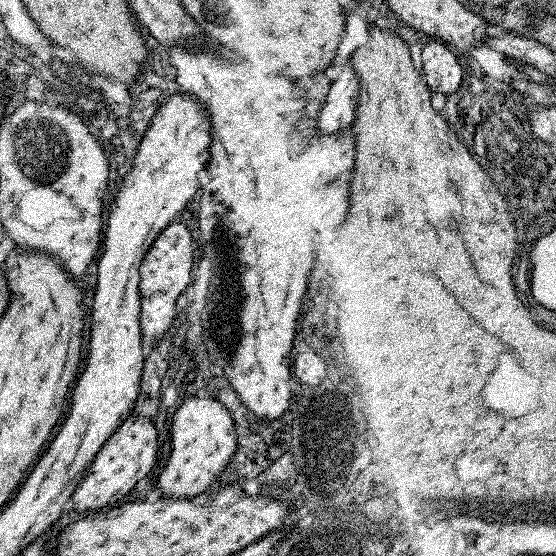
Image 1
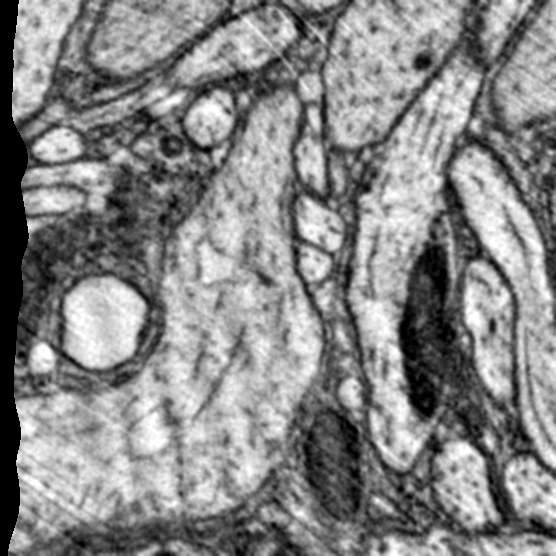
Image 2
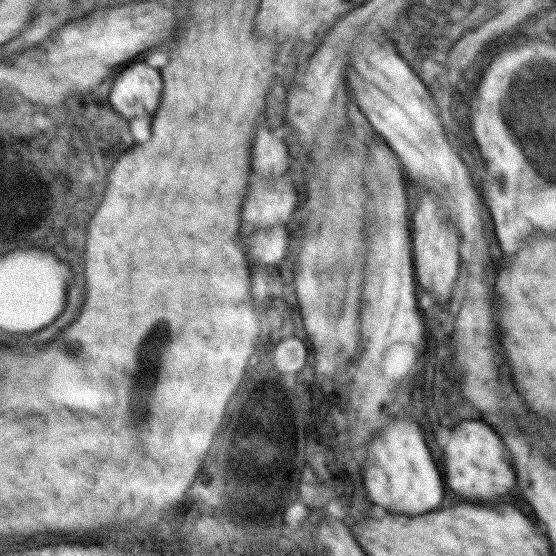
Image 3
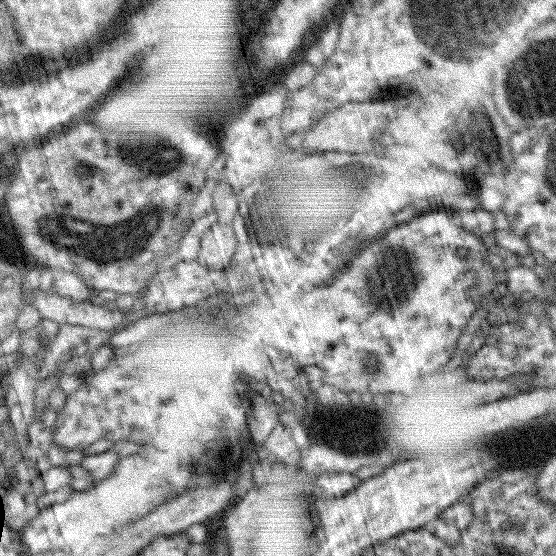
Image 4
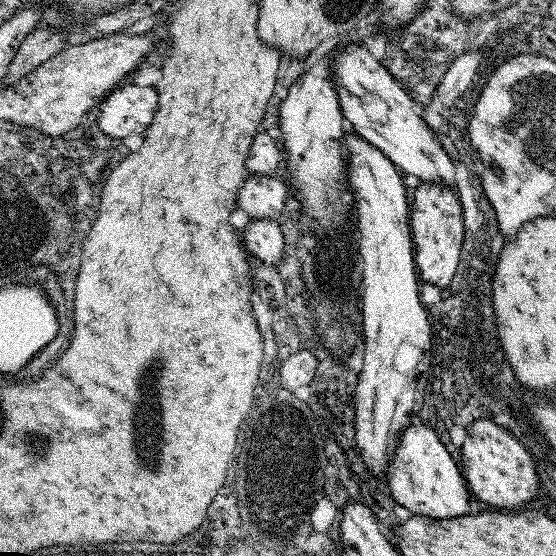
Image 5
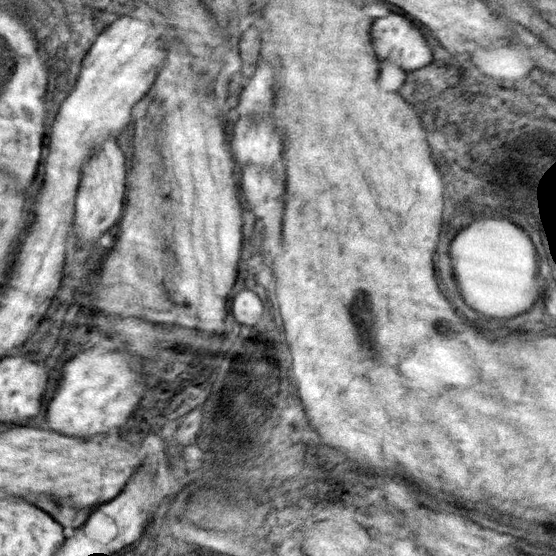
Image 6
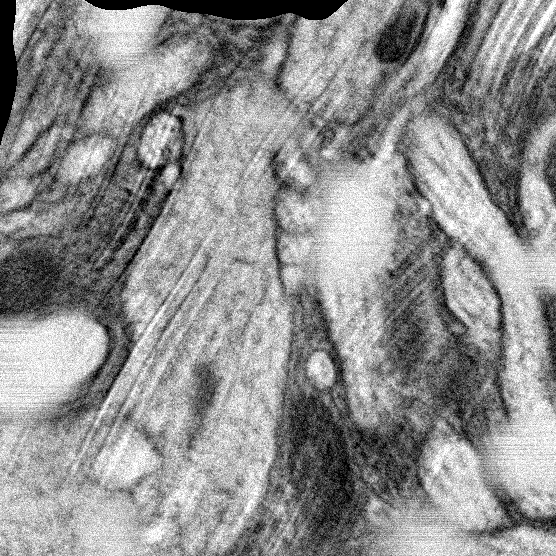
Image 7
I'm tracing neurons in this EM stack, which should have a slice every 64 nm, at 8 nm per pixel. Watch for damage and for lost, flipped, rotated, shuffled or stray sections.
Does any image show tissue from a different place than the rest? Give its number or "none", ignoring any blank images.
4

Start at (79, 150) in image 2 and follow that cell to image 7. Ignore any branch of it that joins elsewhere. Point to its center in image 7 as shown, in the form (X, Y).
(11, 196)

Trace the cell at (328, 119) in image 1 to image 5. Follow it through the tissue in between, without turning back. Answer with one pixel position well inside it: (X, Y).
(264, 158)

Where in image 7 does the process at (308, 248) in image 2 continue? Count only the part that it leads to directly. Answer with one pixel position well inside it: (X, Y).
(296, 249)

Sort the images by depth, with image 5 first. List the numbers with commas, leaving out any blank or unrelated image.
5, 3, 6, 7, 1, 2

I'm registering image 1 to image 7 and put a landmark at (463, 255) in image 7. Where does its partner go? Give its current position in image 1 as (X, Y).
(171, 224)

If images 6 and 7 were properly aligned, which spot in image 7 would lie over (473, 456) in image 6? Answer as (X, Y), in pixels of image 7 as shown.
(82, 552)

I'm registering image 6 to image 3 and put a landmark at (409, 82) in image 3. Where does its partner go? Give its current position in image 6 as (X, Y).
(109, 41)

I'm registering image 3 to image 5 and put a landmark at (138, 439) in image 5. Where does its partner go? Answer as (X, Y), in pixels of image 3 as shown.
(130, 417)

